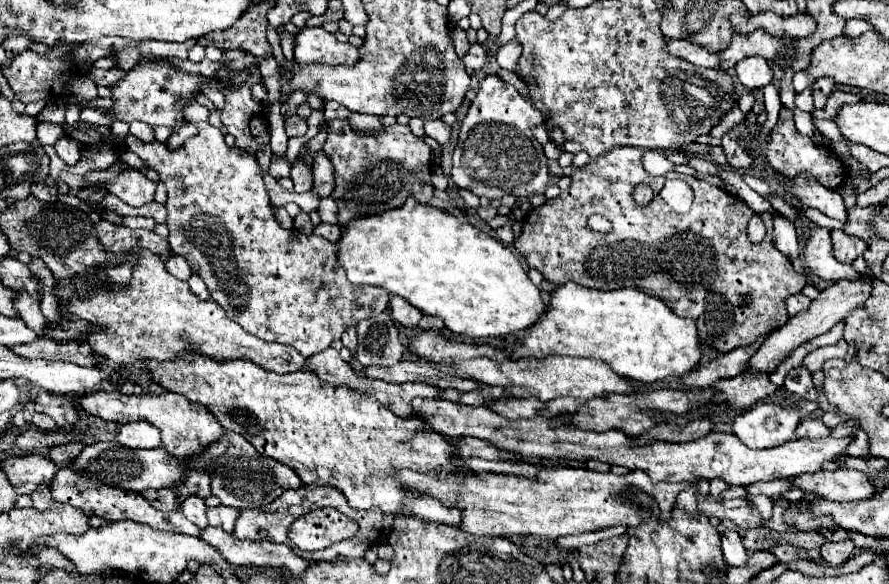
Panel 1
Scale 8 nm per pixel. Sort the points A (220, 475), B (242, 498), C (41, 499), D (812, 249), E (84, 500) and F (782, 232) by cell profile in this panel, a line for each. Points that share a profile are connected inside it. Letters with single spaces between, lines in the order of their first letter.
A B
C
D
E
F

